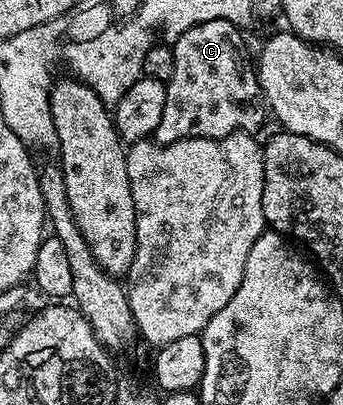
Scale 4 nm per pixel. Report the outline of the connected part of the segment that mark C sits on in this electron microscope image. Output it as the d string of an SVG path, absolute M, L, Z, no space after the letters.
M216 18L187 28L172 43L175 72L165 87L162 122L155 133L161 145L188 138L222 138L257 132L264 124L267 106L260 86L251 84L251 58L245 55L245 38L241 34L244 34L242 27Z

